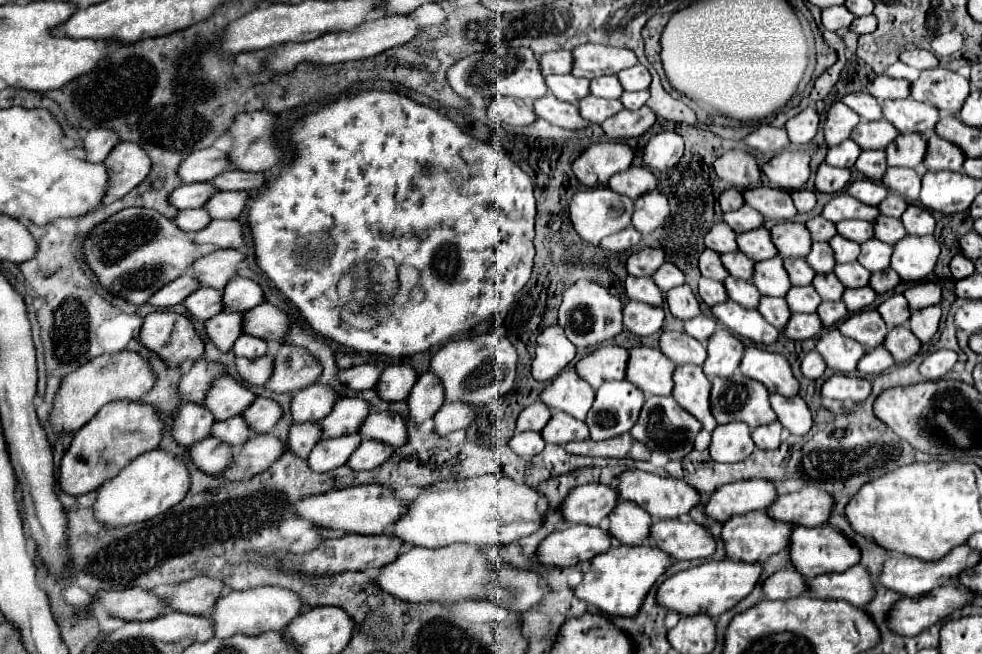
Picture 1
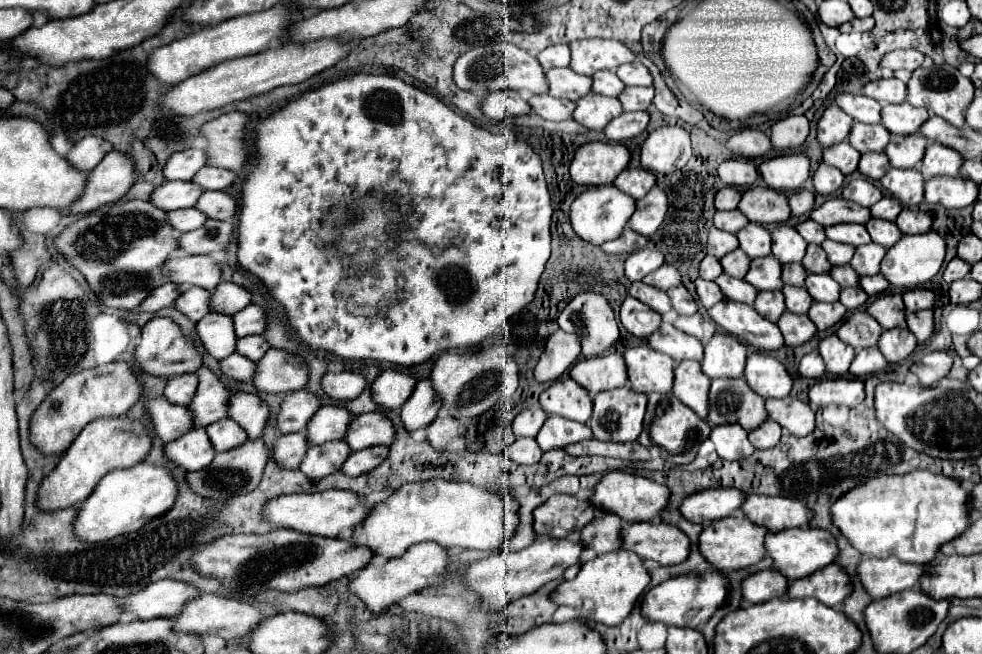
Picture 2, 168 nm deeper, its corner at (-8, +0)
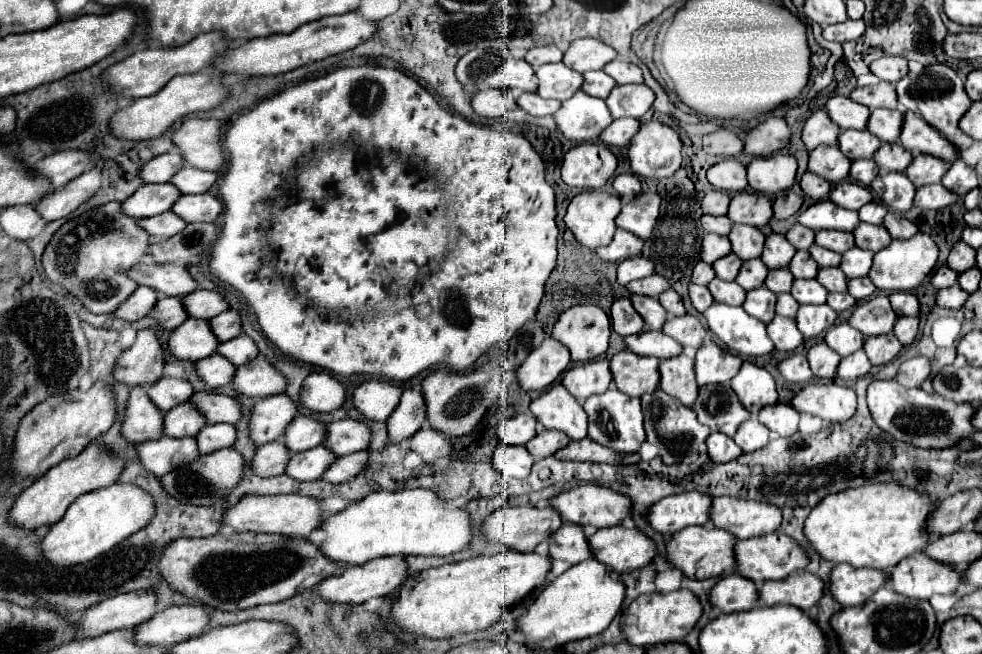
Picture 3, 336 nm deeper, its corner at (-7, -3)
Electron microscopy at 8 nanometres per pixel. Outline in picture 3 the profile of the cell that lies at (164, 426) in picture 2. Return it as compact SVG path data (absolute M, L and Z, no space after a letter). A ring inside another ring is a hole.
M134 386L130 390L128 402L126 402L126 416L122 422L122 436L136 444L142 440L156 440L162 436L162 418L164 414L150 404L150 398L140 386Z

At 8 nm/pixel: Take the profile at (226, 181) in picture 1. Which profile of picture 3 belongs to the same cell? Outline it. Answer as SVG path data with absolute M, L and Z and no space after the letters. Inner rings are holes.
M182 168L178 170L178 176L172 176L172 184L182 194L201 194L208 192L208 188L218 180L216 172L206 172L198 168Z

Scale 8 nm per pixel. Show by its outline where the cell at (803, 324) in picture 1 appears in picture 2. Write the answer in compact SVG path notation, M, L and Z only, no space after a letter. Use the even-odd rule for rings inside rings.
M791 311L783 313L783 317L777 321L777 327L781 329L781 333L785 337L785 345L789 345L789 347L803 345L817 333L815 323L807 315L797 315Z

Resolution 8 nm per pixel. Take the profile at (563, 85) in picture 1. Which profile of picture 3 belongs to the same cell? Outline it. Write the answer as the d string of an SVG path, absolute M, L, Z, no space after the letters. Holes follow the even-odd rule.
M562 62L544 64L536 70L538 76L538 94L542 98L568 100L582 86L582 74L566 68Z

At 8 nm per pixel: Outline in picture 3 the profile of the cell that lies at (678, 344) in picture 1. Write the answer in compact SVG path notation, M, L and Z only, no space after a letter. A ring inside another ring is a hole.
M646 330L646 332L630 334L624 338L624 344L628 350L632 350L638 356L654 356L658 360L666 360L682 352L682 346L670 336L662 334L660 330Z

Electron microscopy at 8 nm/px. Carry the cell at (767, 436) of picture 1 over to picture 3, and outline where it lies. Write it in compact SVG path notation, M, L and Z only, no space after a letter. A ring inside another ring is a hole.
M756 416L742 422L742 428L738 428L734 436L734 442L742 448L742 452L760 450L762 446L768 444L768 440L770 440L770 430L764 424L760 424Z

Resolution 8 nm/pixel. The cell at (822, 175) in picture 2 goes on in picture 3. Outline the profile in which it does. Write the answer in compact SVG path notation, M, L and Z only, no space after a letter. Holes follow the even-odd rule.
M806 172L802 178L800 178L800 188L806 196L810 196L812 200L822 200L822 198L828 198L832 186L830 182L826 182L824 178L812 174L812 172Z

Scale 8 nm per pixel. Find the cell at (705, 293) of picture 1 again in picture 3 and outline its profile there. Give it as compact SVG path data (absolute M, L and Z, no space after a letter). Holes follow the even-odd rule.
M690 284L690 286L688 286L688 296L690 296L692 306L694 306L700 314L714 302L714 298L712 298L710 292L708 292L708 288L702 288L702 286L698 286L698 284Z

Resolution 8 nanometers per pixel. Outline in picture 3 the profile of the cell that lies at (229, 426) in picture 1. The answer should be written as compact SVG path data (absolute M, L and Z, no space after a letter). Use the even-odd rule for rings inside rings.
M206 424L196 434L200 454L210 454L222 448L230 448L234 440L236 440L236 430L230 424Z

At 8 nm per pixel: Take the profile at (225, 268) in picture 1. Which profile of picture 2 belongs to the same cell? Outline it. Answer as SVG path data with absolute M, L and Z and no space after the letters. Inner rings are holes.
M189 255L171 259L163 265L163 273L169 281L179 285L199 285L213 291L221 283L221 265L209 255Z

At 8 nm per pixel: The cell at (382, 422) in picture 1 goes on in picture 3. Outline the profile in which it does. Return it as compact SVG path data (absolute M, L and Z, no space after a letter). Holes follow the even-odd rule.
M338 420L326 424L324 446L336 456L346 456L358 450L366 450L370 442L370 430L360 420Z

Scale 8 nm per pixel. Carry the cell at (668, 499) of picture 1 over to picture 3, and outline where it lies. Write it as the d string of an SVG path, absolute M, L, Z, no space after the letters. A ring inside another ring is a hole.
M580 484L548 500L562 516L562 522L606 528L630 516L630 500L600 484Z

